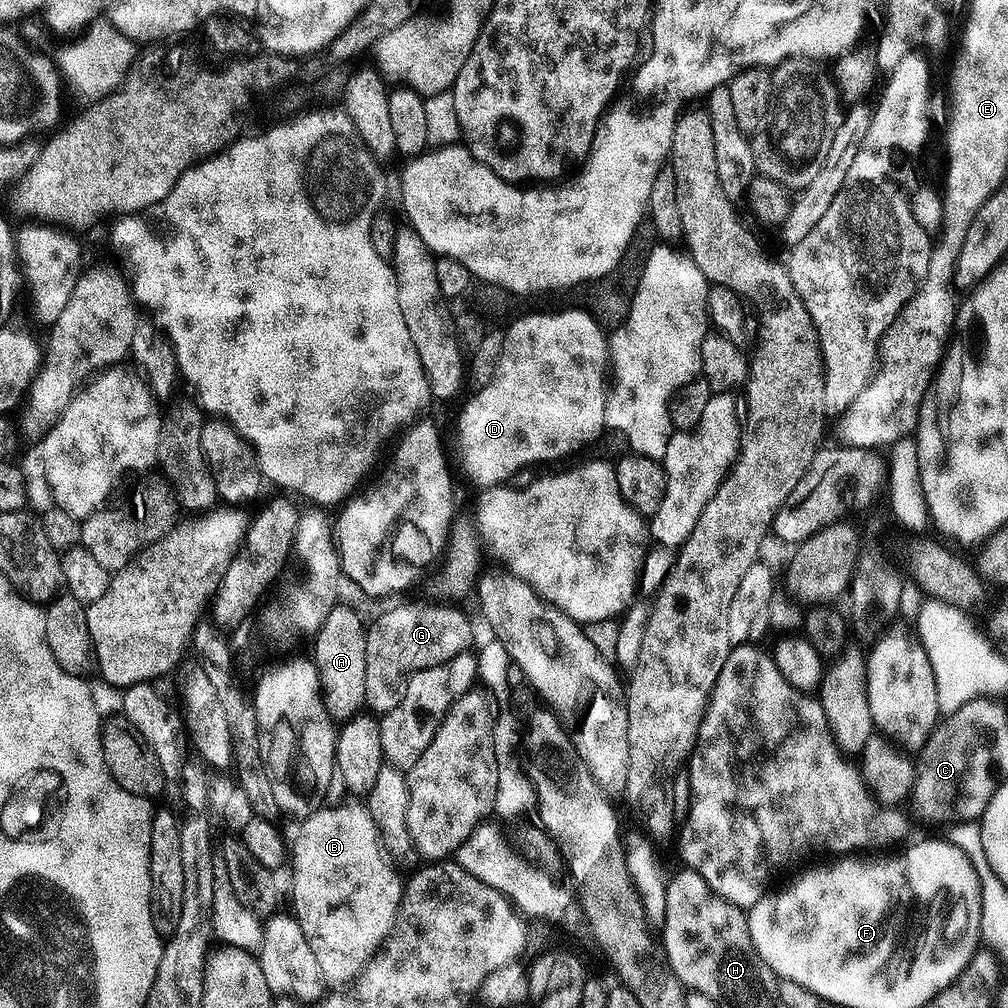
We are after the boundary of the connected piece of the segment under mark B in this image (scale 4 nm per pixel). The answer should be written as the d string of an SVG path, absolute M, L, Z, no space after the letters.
M360 802L348 803L321 806L312 815L303 817L297 836L290 844L291 911L302 926L302 934L306 934L306 942L314 954L314 962L318 962L325 985L351 985L363 973L368 961L383 949L384 941L396 927L404 903L405 881L402 876L400 880L397 865L386 855L367 807Z

